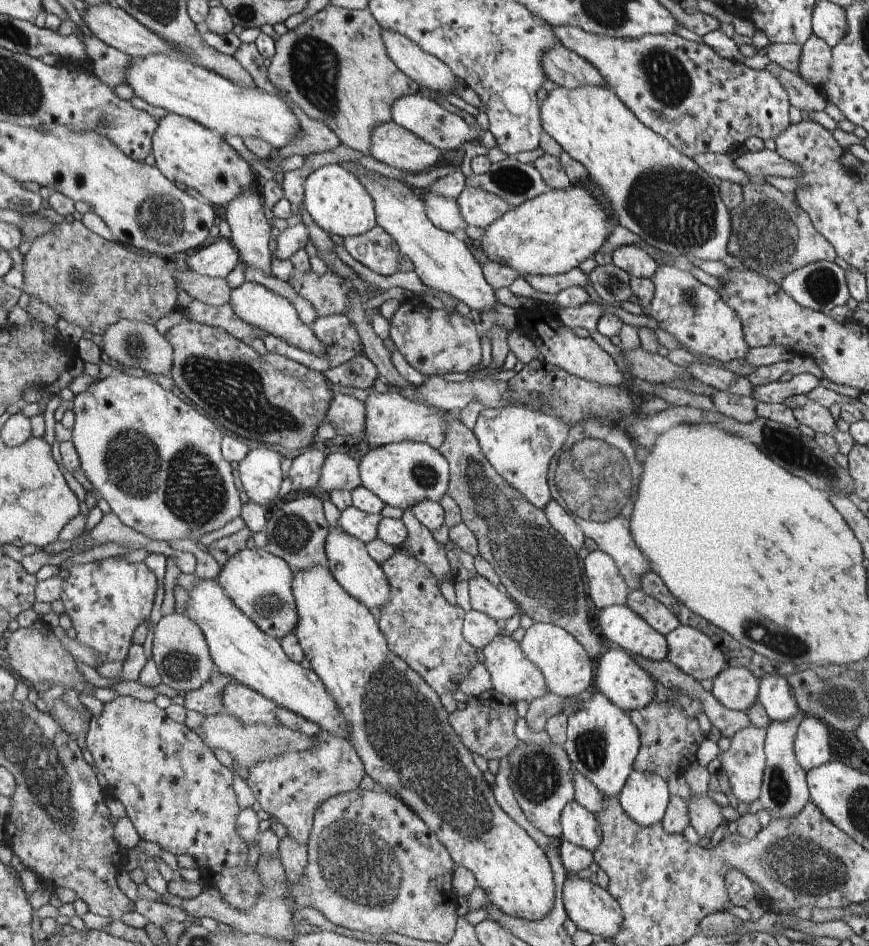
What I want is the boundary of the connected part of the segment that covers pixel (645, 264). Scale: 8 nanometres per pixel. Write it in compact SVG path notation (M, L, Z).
M637 245L619 246L612 252L612 260L612 264L624 269L631 277L651 278L658 268L654 258Z

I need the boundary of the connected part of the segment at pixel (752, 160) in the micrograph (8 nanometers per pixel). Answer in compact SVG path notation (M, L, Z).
M765 147L759 151L746 151L735 160L748 176L782 176L794 178L801 174L801 166L791 163L778 154L778 151Z

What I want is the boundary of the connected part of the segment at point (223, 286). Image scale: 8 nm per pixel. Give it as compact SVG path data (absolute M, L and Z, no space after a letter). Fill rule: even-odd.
M176 269L175 274L180 281L180 288L204 304L222 306L231 299L232 289L225 279L207 277L190 269Z

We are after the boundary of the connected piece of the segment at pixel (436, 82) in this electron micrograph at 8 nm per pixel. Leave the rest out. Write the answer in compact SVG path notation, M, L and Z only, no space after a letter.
M383 29L383 41L388 56L418 84L436 91L457 89L454 88L454 82L460 80L451 68L439 57L424 52L416 41L399 32L386 29Z

